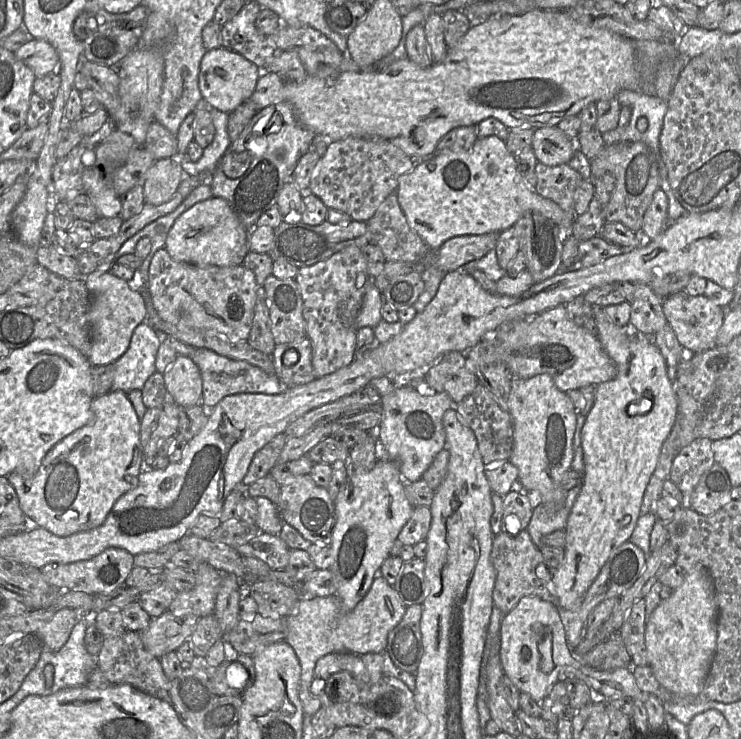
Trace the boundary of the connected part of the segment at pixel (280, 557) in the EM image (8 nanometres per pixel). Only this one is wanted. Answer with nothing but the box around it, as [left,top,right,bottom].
[234,532,290,570]

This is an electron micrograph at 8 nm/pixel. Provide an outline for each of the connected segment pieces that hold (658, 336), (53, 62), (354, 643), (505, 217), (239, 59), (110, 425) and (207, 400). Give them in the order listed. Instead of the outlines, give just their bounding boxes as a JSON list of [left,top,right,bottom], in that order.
[[651,324,695,383],[14,39,60,77],[284,569,406,716],[396,136,576,250],[198,47,263,113],[8,391,145,536],[190,348,287,407]]

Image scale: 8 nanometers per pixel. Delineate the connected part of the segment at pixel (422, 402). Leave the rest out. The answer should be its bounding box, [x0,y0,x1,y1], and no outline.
[369,377,451,482]

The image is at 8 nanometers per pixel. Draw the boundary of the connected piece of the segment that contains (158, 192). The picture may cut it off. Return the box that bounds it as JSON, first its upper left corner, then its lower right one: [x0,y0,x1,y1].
[143,155,187,206]

